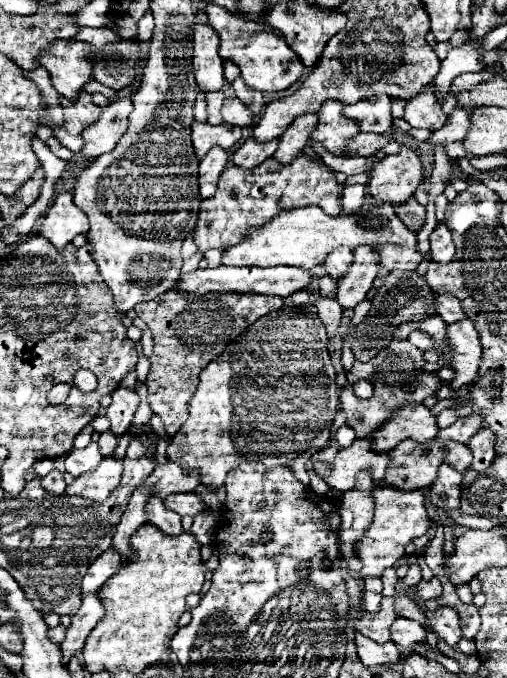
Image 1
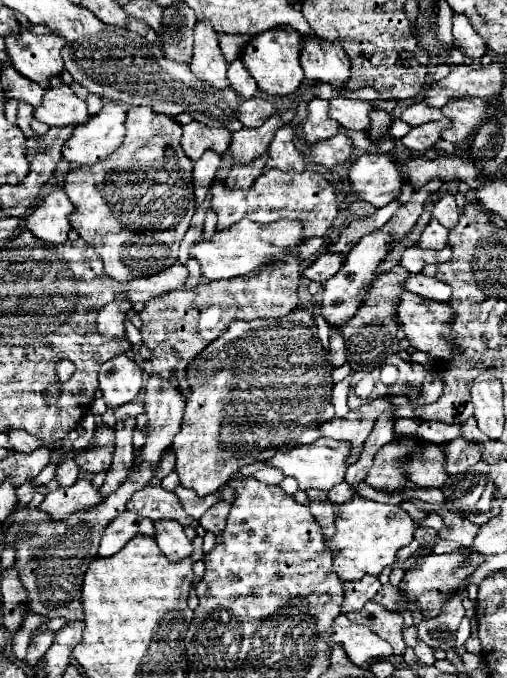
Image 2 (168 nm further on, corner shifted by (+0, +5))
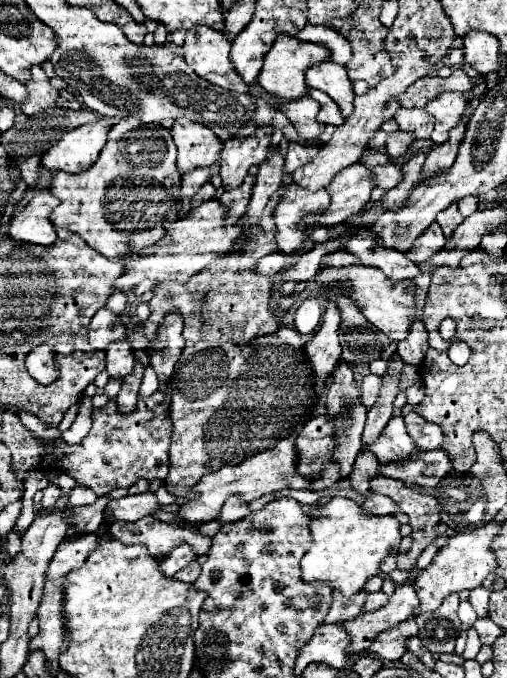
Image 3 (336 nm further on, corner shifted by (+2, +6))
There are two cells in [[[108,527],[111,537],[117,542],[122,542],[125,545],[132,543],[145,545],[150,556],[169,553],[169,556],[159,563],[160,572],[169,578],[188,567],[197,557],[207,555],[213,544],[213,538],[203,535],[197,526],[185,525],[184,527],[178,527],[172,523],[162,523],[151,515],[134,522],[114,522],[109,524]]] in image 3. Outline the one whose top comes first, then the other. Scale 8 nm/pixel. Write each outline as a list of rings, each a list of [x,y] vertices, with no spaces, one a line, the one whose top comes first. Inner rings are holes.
[[[151,515],[134,522],[114,522],[108,527],[115,541],[125,545],[145,545],[150,556],[171,553],[178,545],[187,544],[197,558],[207,555],[213,544],[213,538],[203,535],[197,526],[178,527],[162,523]]]
[[[187,544],[178,545],[178,547],[172,549],[167,558],[159,563],[159,570],[165,577],[172,578],[174,574],[188,567],[195,559],[197,558],[194,556],[191,547]]]

